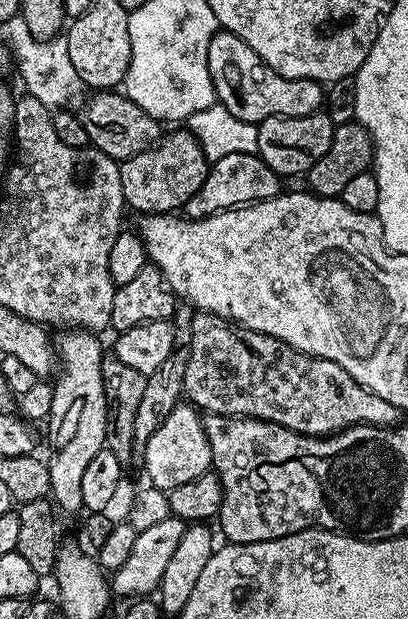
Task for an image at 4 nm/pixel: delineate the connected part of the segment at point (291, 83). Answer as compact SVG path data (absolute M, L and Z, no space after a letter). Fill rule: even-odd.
M224 29L212 36L208 44L208 72L212 76L215 99L232 116L248 120L255 124L266 118L291 118L317 114L324 106L323 83L313 82L307 78L285 78L280 76L240 36L230 34Z

